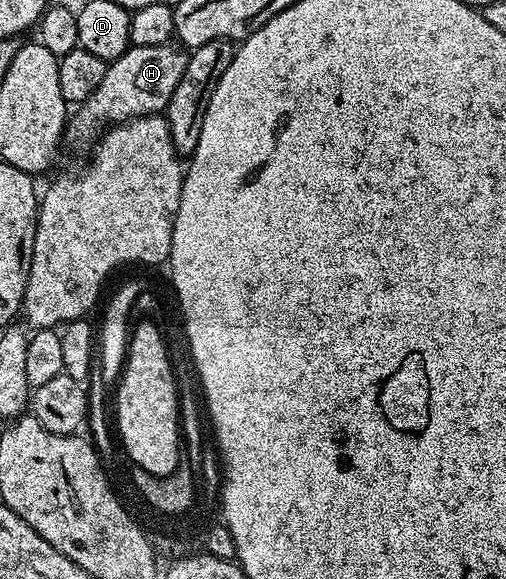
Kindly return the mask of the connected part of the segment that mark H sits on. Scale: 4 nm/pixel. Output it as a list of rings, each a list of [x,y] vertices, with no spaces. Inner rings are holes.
[[[176,44],[129,45],[122,57],[108,63],[108,71],[106,76],[102,76],[102,84],[98,84],[98,88],[85,102],[79,103],[77,110],[80,111],[77,114],[75,111],[67,119],[67,141],[70,140],[78,149],[87,151],[110,124],[167,111],[170,96],[174,96],[174,88],[178,88],[178,80],[182,80],[187,63],[188,54]]]

